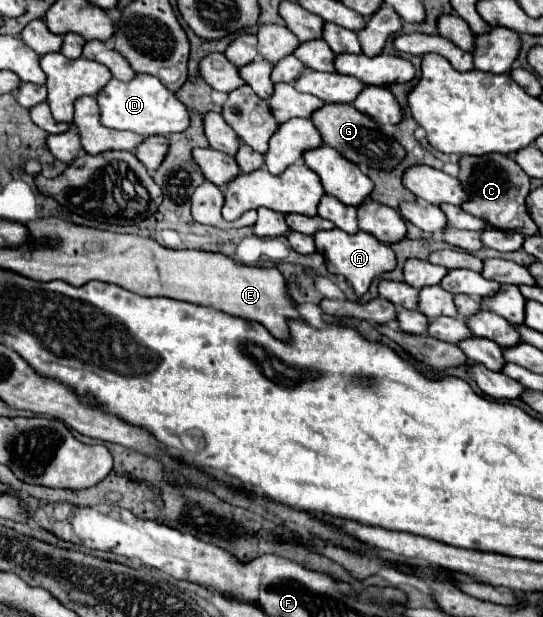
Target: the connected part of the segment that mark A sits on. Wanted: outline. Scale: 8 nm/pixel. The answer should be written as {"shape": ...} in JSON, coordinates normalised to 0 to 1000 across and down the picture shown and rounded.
{"shape":[[[630,371],[586,374],[586,378],[578,378],[578,394],[582,394],[582,407],[589,413],[597,413],[604,439],[619,442],[619,446],[634,446],[648,459],[659,481],[678,472],[685,452],[696,442],[718,439],[729,429],[729,417],[726,417],[726,407],[718,404],[718,397],[696,391],[689,381],[670,378],[670,374],[659,374],[652,381],[634,378]]]}

